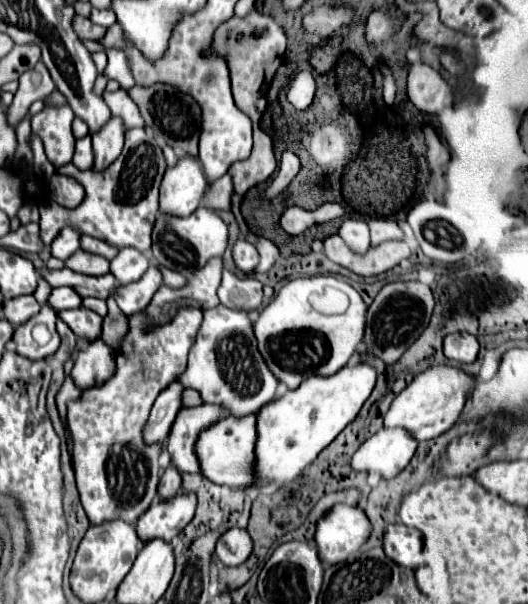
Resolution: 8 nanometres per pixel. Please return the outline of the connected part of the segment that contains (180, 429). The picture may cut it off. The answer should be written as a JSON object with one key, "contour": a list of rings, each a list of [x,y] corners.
{"contour":[[[199,405],[199,407],[183,407],[171,427],[167,451],[171,453],[173,465],[181,473],[201,473],[199,461],[195,459],[195,441],[199,433],[207,429],[207,425],[215,425],[227,417],[227,409],[219,409],[219,405]]]}

